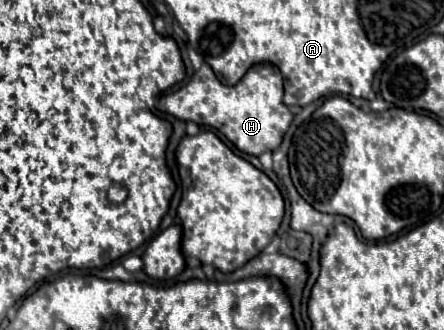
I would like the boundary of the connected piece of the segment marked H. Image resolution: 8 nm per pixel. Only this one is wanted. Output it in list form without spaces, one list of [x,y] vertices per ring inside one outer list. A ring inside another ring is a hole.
[[[202,65],[182,89],[162,95],[156,109],[176,119],[216,129],[242,153],[256,157],[264,151],[274,151],[292,121],[290,109],[282,103],[282,73],[274,65],[254,65],[234,87],[222,85],[214,71]]]

